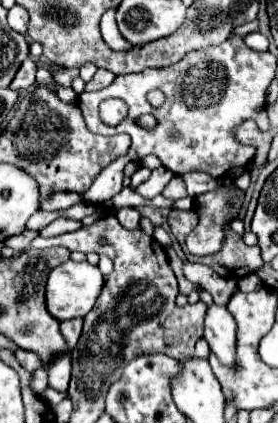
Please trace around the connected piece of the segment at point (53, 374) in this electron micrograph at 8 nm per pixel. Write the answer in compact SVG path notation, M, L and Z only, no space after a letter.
M70 351L56 355L56 359L48 363L48 385L50 387L58 391L66 391L68 381L70 381Z

